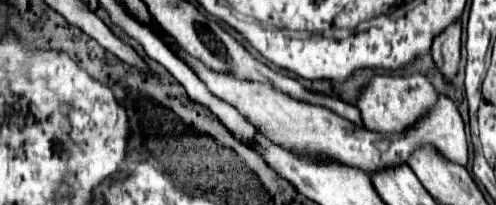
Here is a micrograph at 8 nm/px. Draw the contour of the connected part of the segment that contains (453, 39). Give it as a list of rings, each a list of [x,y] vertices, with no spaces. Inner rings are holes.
[[[452,23],[440,37],[434,39],[432,57],[444,79],[450,83],[460,65],[460,23]]]

